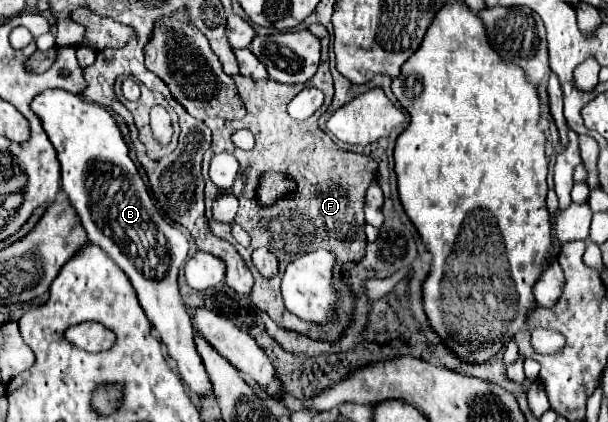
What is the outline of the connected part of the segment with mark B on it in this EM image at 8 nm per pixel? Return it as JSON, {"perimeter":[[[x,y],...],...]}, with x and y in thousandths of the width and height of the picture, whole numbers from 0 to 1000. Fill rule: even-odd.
{"perimeter":[[[104,211],[71,216],[67,225],[61,225],[54,235],[51,258],[71,287],[81,334],[87,339],[87,348],[94,358],[94,377],[100,386],[100,443],[110,457],[113,476],[123,486],[130,514],[133,514],[133,528],[146,557],[146,571],[153,581],[163,581],[202,637],[202,647],[212,656],[212,666],[229,704],[229,718],[232,718],[242,756],[262,784],[265,808],[275,822],[275,836],[288,851],[298,898],[311,912],[314,927],[340,941],[347,931],[347,903],[340,893],[340,879],[334,870],[327,836],[321,832],[314,751],[308,742],[301,704],[294,699],[294,675],[291,675],[294,637],[308,614],[311,571],[308,571],[304,552],[298,543],[285,538],[281,528],[275,528],[271,514],[262,505],[262,495],[255,491],[235,419],[229,415],[222,386],[212,372],[212,348],[202,329],[202,315],[199,315],[189,277],[173,254],[140,239],[130,225],[110,220]]]}

